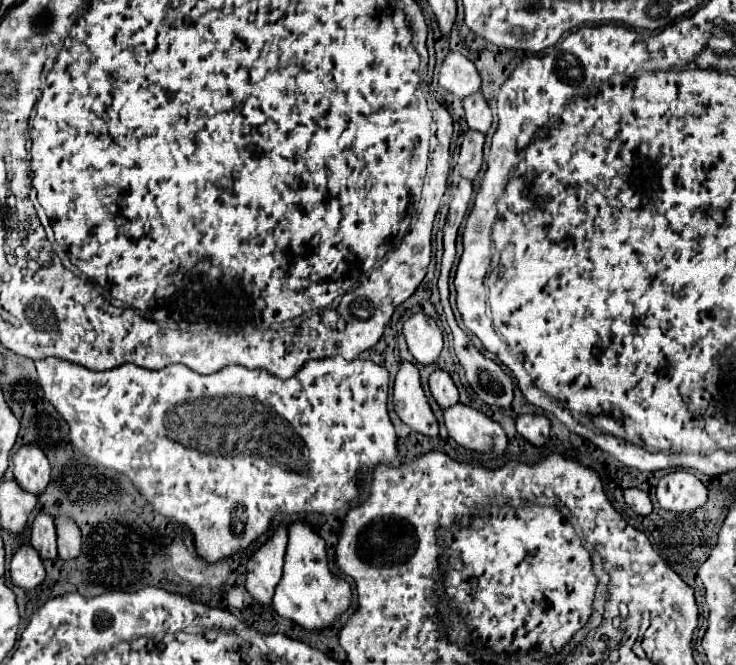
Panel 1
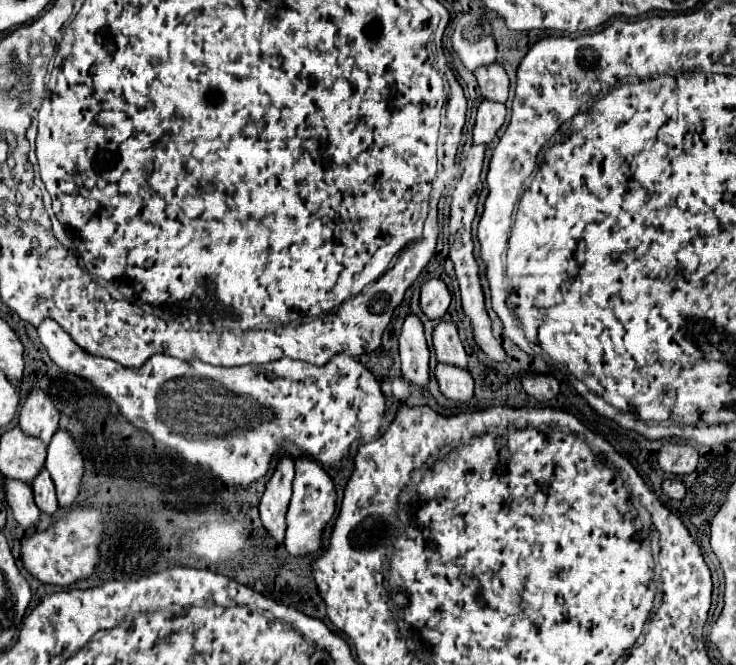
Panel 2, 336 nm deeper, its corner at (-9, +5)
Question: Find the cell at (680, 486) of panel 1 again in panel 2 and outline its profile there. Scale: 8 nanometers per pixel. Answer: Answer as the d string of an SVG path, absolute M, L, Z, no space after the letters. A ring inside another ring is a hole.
M664 444L658 452L658 464L664 472L674 476L692 474L698 466L698 452L690 444Z

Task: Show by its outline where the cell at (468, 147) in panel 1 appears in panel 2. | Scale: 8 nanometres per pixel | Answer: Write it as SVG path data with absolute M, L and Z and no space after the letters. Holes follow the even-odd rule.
M482 102L478 106L476 114L476 126L474 126L474 144L490 144L500 126L504 124L506 108L504 104L496 102Z

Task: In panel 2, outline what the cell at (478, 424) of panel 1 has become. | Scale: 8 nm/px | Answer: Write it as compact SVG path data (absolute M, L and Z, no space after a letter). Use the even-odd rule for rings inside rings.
M440 364L436 366L436 378L440 392L454 402L468 402L474 398L474 380L468 370Z

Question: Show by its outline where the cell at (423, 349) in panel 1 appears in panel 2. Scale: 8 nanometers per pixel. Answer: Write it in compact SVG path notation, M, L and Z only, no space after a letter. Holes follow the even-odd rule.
M438 278L428 280L420 292L420 308L430 320L442 320L450 306L450 292Z

